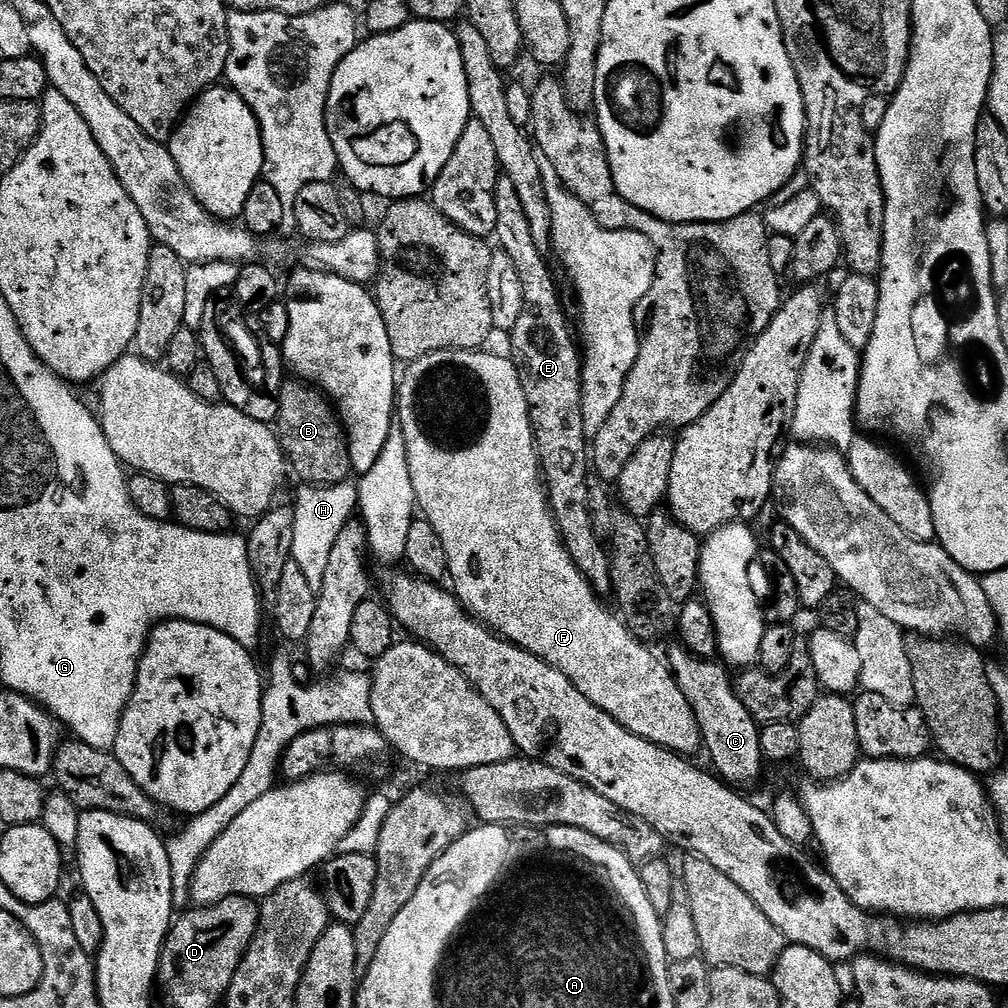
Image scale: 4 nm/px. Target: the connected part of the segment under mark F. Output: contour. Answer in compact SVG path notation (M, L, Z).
M451 348L450 350L442 350L441 352L435 352L434 354L426 354L422 358L411 361L407 365L408 368L403 369L402 375L398 380L398 427L404 431L404 437L406 438L406 454L408 455L408 465L410 466L410 482L414 482L414 494L416 495L416 503L419 511L422 513L423 519L430 522L430 526L434 526L434 530L438 530L438 538L442 538L442 546L446 546L446 558L448 559L448 576L450 581L452 580L451 587L454 589L454 595L461 604L464 605L467 611L471 612L473 616L482 624L487 624L489 628L498 636L504 637L504 639L510 641L512 644L518 645L519 648L524 648L530 654L534 654L538 658L545 660L550 666L554 666L562 674L566 674L566 678L570 678L574 682L574 686L578 686L578 690L582 690L582 694L586 694L586 698L590 698L590 702L594 702L594 706L598 706L606 714L610 714L619 722L619 724L626 730L630 730L634 734L638 734L642 738L646 738L650 742L654 742L658 746L668 748L671 752L679 752L681 756L688 758L693 754L691 752L701 751L702 737L700 734L700 727L696 721L696 715L694 710L690 706L690 702L686 702L686 694L682 694L682 690L678 686L678 682L673 678L672 671L668 668L667 663L663 659L660 660L651 652L649 645L642 641L626 627L623 619L615 611L612 612L603 604L601 597L592 589L592 584L587 577L580 572L578 566L572 560L567 549L564 548L564 539L560 536L560 528L556 525L556 518L553 515L550 507L550 501L548 499L548 493L546 491L546 481L542 475L542 469L540 467L540 454L536 446L536 433L532 430L532 413L528 411L528 399L524 393L524 386L521 380L520 370L515 359L509 358L507 355L495 356L494 353L488 352L489 350L477 350L475 348Z

